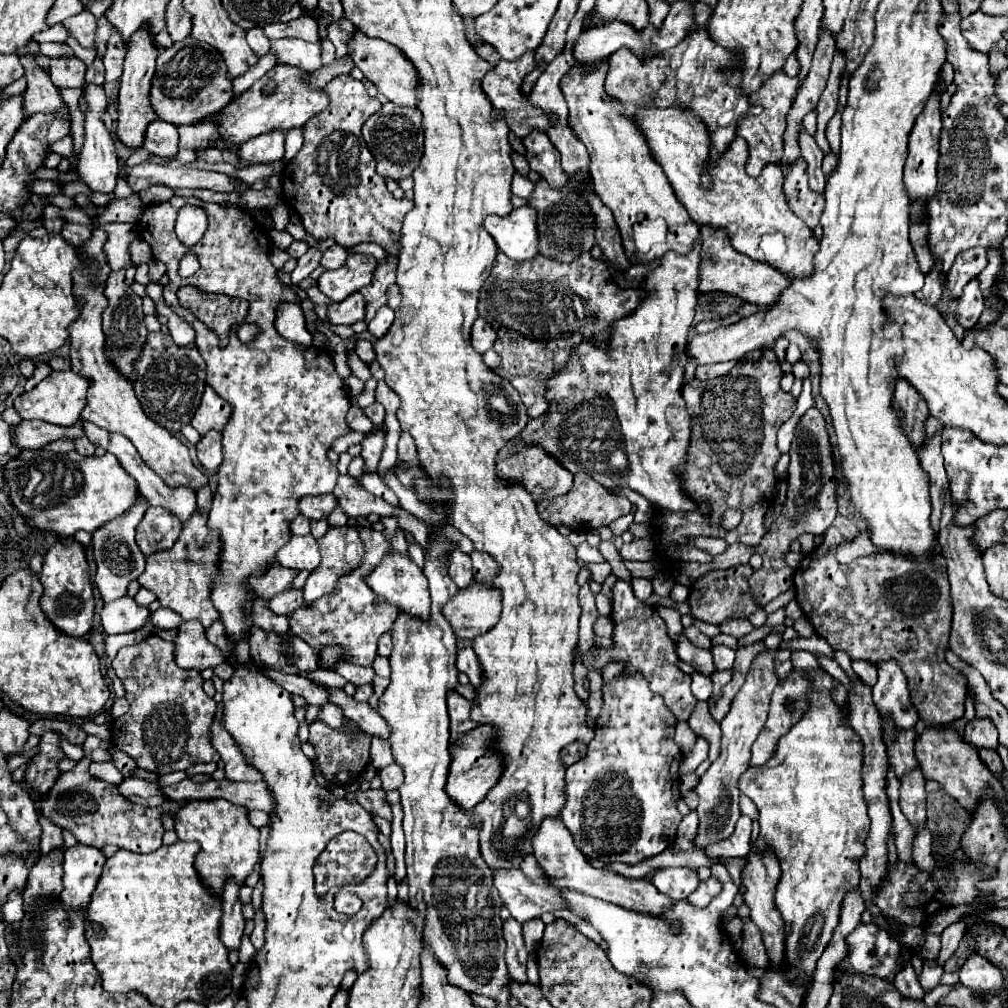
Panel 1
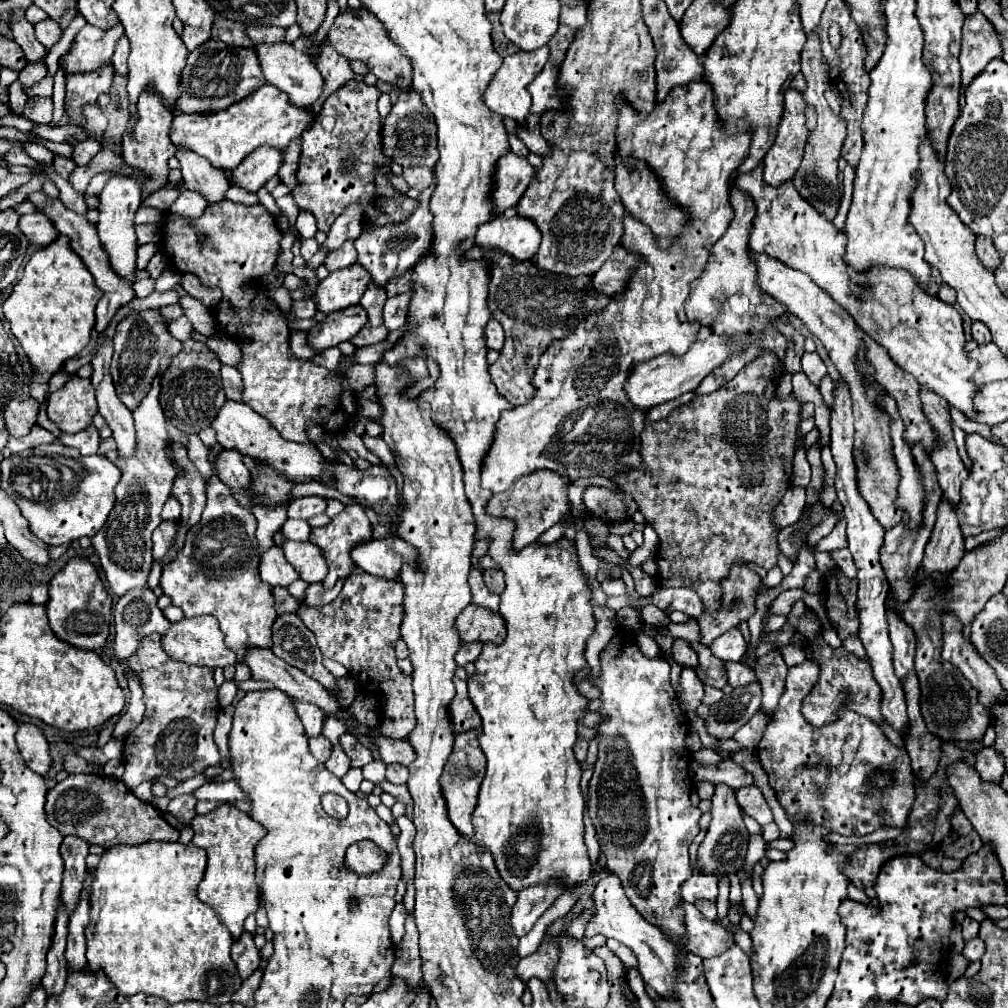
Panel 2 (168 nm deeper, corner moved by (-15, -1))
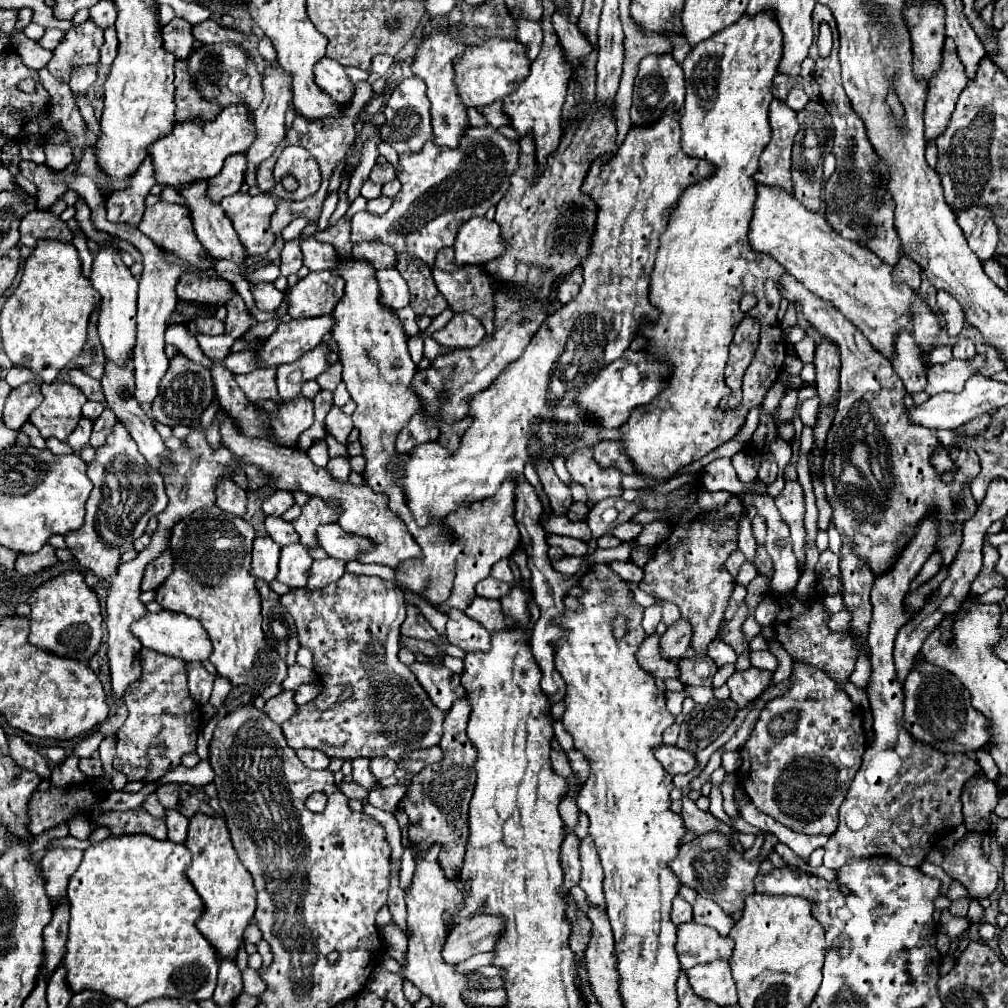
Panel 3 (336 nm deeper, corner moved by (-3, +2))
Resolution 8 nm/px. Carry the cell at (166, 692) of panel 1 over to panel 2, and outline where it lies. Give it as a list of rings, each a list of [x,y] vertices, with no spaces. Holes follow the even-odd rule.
[[[160,634],[146,636],[130,666],[142,680],[146,714],[142,724],[124,738],[124,776],[122,782],[134,790],[140,782],[152,782],[160,776],[188,780],[202,774],[208,766],[218,766],[222,756],[214,744],[212,732],[218,716],[218,688],[214,684],[213,669],[180,664],[160,648]]]

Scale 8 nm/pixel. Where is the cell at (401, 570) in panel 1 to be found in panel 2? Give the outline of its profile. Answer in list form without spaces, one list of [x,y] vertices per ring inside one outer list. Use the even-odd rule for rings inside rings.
[[[386,536],[386,538],[372,538],[364,544],[358,544],[352,548],[352,562],[360,566],[364,572],[396,580],[400,574],[400,568],[404,562],[416,562],[416,548],[412,548],[408,542],[400,540],[398,536]]]

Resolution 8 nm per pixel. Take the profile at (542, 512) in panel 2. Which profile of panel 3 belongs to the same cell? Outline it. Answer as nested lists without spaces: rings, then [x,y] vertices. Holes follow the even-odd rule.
[[[508,479],[492,497],[488,497],[480,503],[468,505],[468,507],[458,507],[454,513],[450,513],[446,517],[448,525],[454,529],[456,537],[462,543],[462,553],[456,561],[456,581],[452,587],[452,597],[446,601],[446,605],[440,605],[440,611],[448,613],[452,607],[464,611],[468,607],[468,603],[472,601],[472,597],[476,595],[474,585],[490,575],[490,567],[496,561],[506,559],[520,545],[520,531],[518,531],[518,523],[514,517],[516,487],[518,487],[518,483]]]

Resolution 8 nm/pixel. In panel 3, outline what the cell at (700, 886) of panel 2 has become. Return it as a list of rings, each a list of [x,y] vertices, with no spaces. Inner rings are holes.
[[[688,885],[680,887],[680,897],[686,899],[692,907],[694,907],[694,921],[700,925],[708,925],[712,929],[716,929],[722,935],[728,935],[728,931],[732,929],[732,919],[728,913],[724,913],[714,901],[704,899],[698,891],[694,891]]]

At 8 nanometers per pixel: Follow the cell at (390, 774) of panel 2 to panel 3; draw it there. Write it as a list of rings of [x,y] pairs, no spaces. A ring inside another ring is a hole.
[[[376,757],[370,761],[370,769],[376,779],[386,779],[386,777],[394,775],[396,767],[398,767],[396,761],[388,761],[388,757]]]

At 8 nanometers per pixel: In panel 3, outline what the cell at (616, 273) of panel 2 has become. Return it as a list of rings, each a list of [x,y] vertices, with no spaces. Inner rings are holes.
[[[582,269],[572,271],[572,273],[566,277],[566,281],[562,279],[562,281],[558,283],[558,287],[556,287],[556,289],[558,289],[558,299],[560,299],[560,303],[572,301],[572,299],[578,295],[580,285],[582,285]]]

